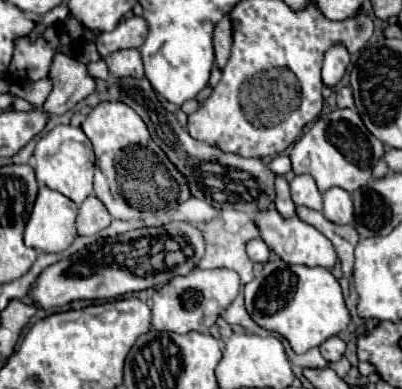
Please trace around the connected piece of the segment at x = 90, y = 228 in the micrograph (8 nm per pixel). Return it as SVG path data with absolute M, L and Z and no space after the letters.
M87 196L85 202L79 206L79 216L77 216L77 232L91 236L111 224L111 214L107 212L105 204L95 196Z

